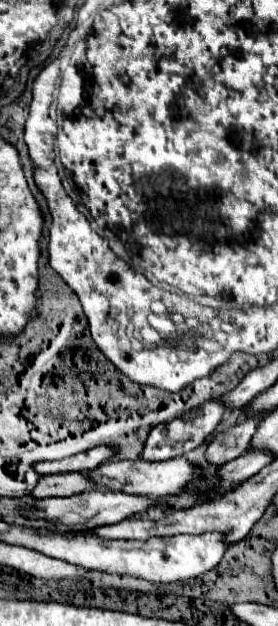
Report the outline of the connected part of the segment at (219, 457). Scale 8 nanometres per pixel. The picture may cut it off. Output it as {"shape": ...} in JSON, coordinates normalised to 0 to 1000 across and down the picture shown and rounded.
{"shape":[[[935,663],[892,666],[863,676],[849,676],[842,682],[777,692],[770,701],[748,708],[748,717],[741,717],[741,727],[734,727],[741,736],[791,746],[791,743],[878,727],[935,669],[942,669]]]}

